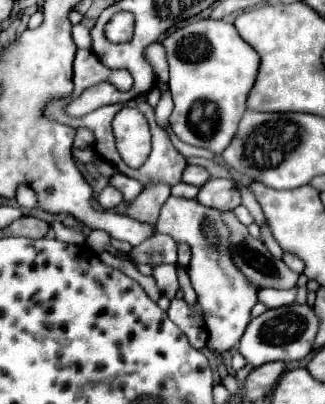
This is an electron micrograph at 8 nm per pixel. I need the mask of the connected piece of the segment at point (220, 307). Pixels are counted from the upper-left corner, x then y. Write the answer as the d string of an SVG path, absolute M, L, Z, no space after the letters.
M169 196L161 208L159 220L155 224L157 234L169 234L175 242L185 242L191 246L191 264L187 268L193 290L197 292L197 302L203 310L203 318L209 330L207 346L213 352L231 350L243 336L249 320L251 308L257 304L257 288L245 278L245 274L233 264L231 258L231 236L227 224L221 220L221 212L199 204L197 200L173 198Z

